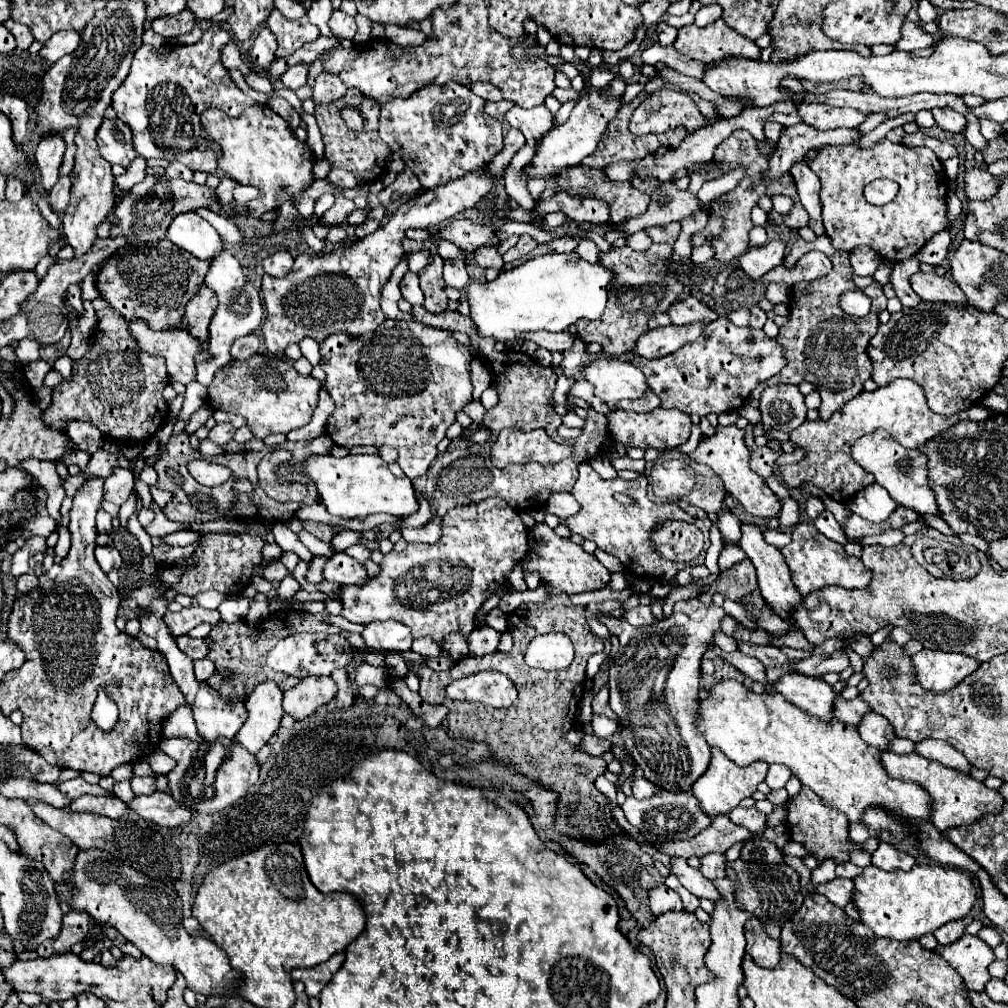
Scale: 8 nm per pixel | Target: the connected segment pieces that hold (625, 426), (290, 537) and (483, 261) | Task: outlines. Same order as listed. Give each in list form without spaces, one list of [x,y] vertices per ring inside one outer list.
[[[657,407],[653,413],[633,413],[633,411],[621,411],[621,409],[613,409],[607,415],[609,421],[609,433],[615,441],[623,443],[623,445],[633,445],[633,447],[641,447],[641,449],[675,449],[679,445],[683,445],[689,435],[691,435],[691,419],[689,415],[677,411],[677,409],[661,409]]]
[[[275,523],[275,527],[273,527],[273,535],[275,535],[275,541],[281,545],[283,551],[287,551],[287,549],[291,547],[291,551],[297,553],[299,559],[305,561],[307,565],[313,561],[313,553],[309,553],[309,549],[297,539],[297,535],[295,535],[291,529],[287,529],[285,523]]]
[[[481,247],[481,249],[477,249],[475,251],[475,261],[477,261],[477,265],[481,265],[485,269],[487,267],[493,267],[499,273],[503,271],[503,259],[497,253],[497,247]]]

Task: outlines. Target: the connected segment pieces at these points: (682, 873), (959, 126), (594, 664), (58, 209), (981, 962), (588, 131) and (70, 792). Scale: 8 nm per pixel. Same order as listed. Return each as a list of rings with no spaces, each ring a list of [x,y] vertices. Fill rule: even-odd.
[[[683,857],[671,859],[671,873],[679,879],[679,883],[689,889],[697,897],[707,897],[709,901],[717,901],[717,889],[713,889],[711,881],[707,881],[699,871],[687,865]]]
[[[937,107],[937,109],[931,109],[931,113],[933,113],[933,117],[935,117],[937,125],[939,125],[941,129],[945,129],[945,131],[959,133],[959,131],[963,131],[963,129],[965,129],[967,119],[965,119],[961,113],[953,111],[953,109],[947,109],[947,107],[945,107],[945,109],[941,109],[941,107]]]
[[[603,639],[603,644],[605,645],[605,649],[599,655],[593,655],[589,661],[587,661],[587,677],[589,679],[593,679],[595,677],[595,673],[599,671],[599,667],[601,667],[601,663],[605,661],[605,657],[610,653],[612,644],[609,640]]]
[[[71,175],[59,177],[57,185],[49,191],[49,205],[55,213],[65,213],[69,207],[69,189],[71,189]]]
[[[965,933],[947,947],[937,947],[937,953],[963,977],[969,991],[983,991],[991,979],[987,967],[995,961],[993,951],[979,939]]]
[[[561,45],[561,57],[563,57],[567,63],[575,65],[577,71],[583,75],[587,93],[585,93],[585,95],[577,101],[577,105],[573,107],[569,121],[567,121],[565,125],[553,127],[553,129],[543,137],[539,151],[537,151],[537,155],[533,157],[533,163],[525,167],[525,177],[549,179],[549,173],[557,173],[557,169],[565,169],[565,167],[569,167],[569,165],[581,163],[587,155],[591,155],[591,153],[597,149],[597,145],[599,145],[599,141],[601,141],[601,137],[603,137],[603,133],[605,133],[609,121],[617,117],[617,111],[619,111],[621,105],[623,105],[623,99],[621,99],[621,97],[605,97],[605,95],[603,95],[603,89],[591,87],[591,85],[587,83],[587,81],[589,81],[589,75],[591,75],[591,67],[585,65],[583,61],[579,61],[579,57],[575,55],[573,47]]]
[[[81,777],[77,779],[71,779],[71,781],[65,781],[65,783],[59,783],[59,789],[63,795],[67,795],[69,799],[77,799],[81,795],[105,795],[105,797],[113,797],[111,791],[107,789],[101,789],[99,785],[91,785],[87,781],[83,781]]]

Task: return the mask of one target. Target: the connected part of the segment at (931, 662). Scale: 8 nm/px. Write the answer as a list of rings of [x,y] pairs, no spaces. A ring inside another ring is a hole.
[[[923,649],[911,657],[915,679],[927,691],[949,691],[967,675],[979,669],[979,661],[959,653],[941,653]]]

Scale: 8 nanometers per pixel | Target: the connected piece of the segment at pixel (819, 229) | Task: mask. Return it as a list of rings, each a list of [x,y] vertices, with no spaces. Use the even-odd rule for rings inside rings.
[[[803,159],[797,161],[789,169],[789,173],[795,179],[797,189],[799,189],[799,199],[809,213],[809,227],[815,231],[816,236],[825,234],[823,219],[821,219],[821,201],[819,201],[821,183],[817,181],[817,175],[811,173],[811,169],[807,167],[807,163]]]

